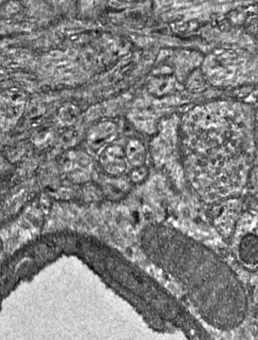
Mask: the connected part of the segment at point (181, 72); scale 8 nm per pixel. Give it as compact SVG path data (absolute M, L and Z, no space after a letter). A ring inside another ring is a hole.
M161 48L157 56L157 64L164 61L174 69L175 76L179 82L179 87L182 87L188 75L195 69L201 66L205 54L198 50L190 48Z

